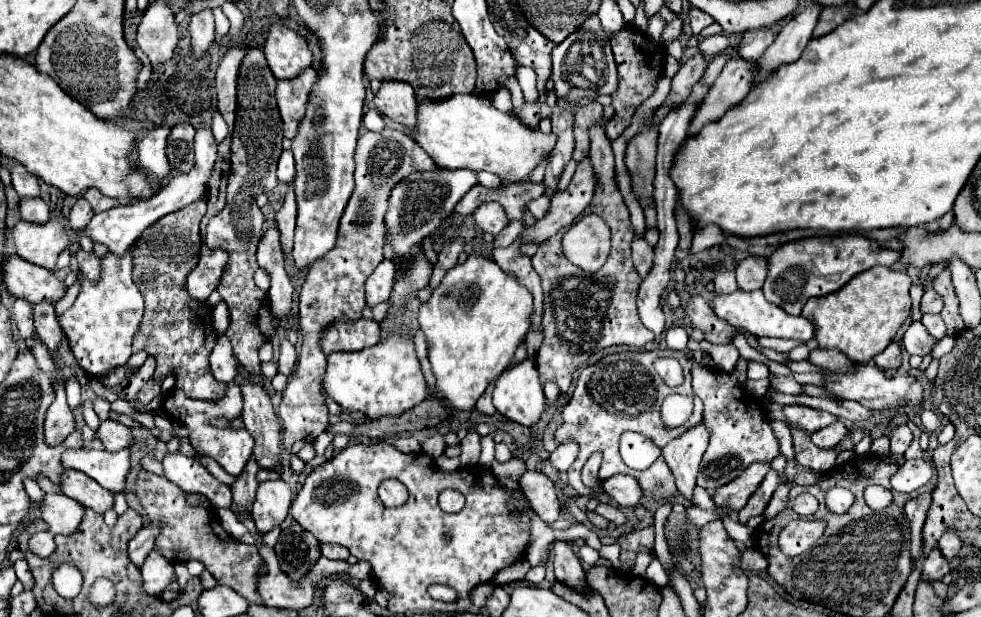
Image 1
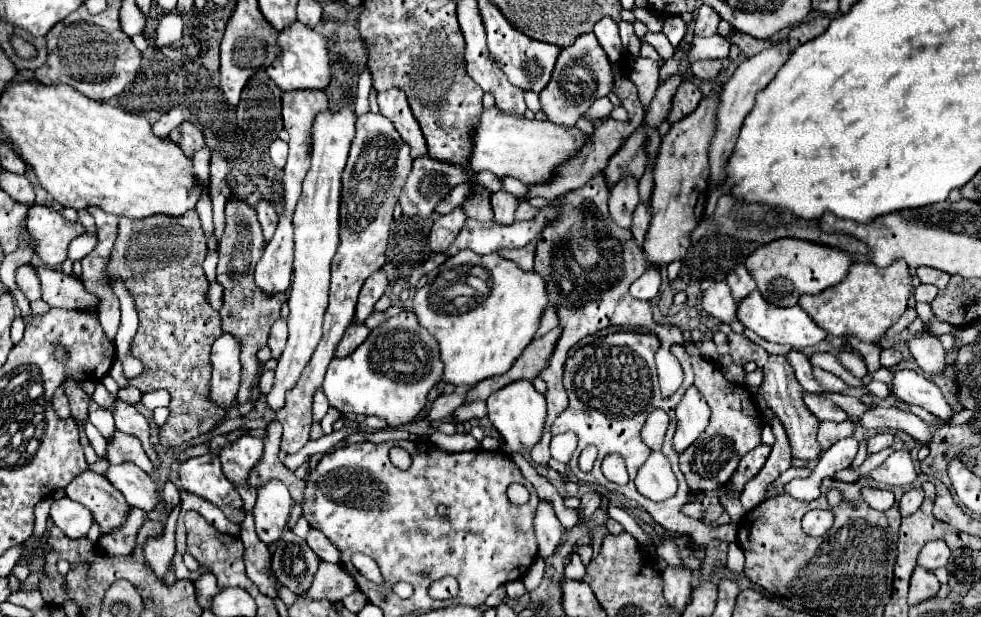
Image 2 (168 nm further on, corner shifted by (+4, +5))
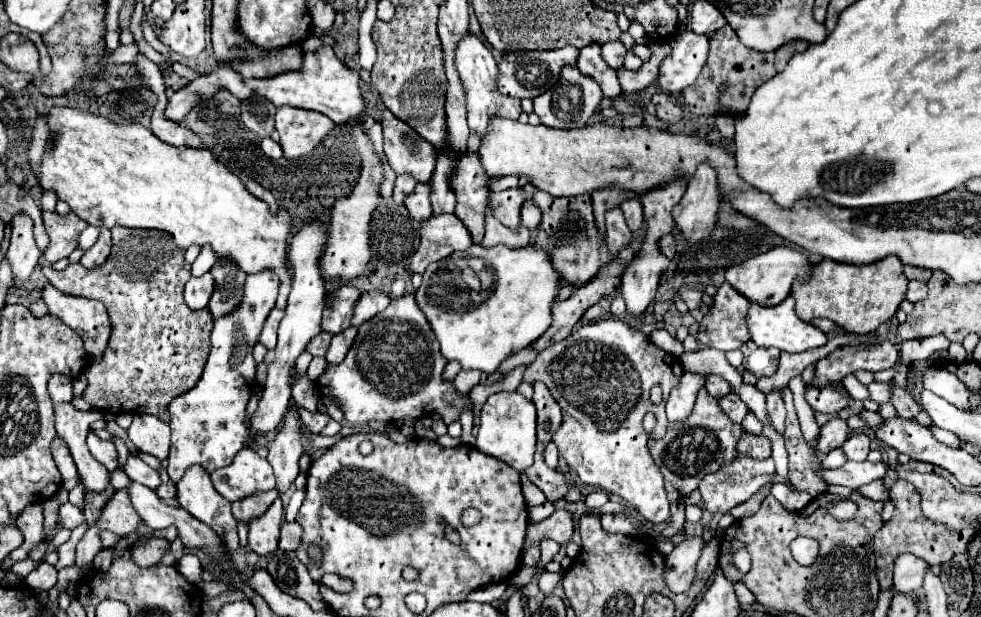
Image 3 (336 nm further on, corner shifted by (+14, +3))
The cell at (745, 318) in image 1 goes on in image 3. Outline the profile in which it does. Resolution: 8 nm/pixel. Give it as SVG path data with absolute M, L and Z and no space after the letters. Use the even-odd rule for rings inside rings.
M788 296L784 302L770 306L770 308L752 302L750 314L748 314L748 330L752 334L752 340L758 346L762 346L762 348L774 346L774 348L784 350L784 352L804 352L804 350L810 350L810 348L824 346L828 342L828 336L820 328L816 328L816 326L812 326L812 324L808 324L808 322L804 322L796 316L792 296Z

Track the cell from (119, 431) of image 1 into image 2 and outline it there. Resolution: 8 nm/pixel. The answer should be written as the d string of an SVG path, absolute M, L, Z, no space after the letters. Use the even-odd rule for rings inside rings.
M116 430L116 432L112 434L112 438L108 440L106 454L108 454L108 462L110 462L110 464L134 462L134 464L140 466L144 472L152 472L152 470L154 470L150 458L148 458L146 452L142 450L140 440L138 440L136 436L124 434L124 432L120 432L120 430Z

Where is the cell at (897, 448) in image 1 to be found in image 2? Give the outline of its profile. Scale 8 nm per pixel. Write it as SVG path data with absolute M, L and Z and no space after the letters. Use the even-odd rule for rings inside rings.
M882 432L882 434L872 436L872 438L868 438L868 454L888 448L888 446L892 446L892 442L894 442L894 434L892 432Z

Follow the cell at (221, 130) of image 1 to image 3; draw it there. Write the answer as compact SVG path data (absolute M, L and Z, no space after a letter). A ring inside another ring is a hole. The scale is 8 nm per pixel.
M204 246L200 250L200 256L194 260L192 264L192 276L202 276L206 272L210 272L210 268L216 264L216 256L214 252L210 250L210 246Z

